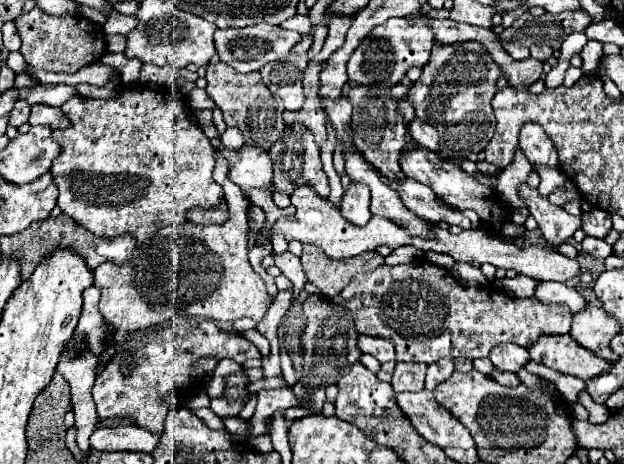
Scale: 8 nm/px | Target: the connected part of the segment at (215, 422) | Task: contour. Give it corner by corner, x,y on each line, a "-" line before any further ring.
202,407
202,409
196,409
194,411
198,417
202,417
202,421
210,427
210,429
224,429
224,423
222,419
210,409
210,407

